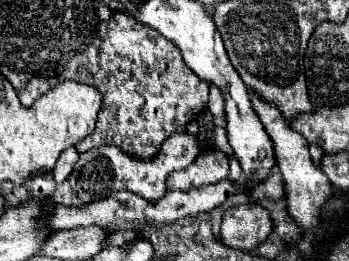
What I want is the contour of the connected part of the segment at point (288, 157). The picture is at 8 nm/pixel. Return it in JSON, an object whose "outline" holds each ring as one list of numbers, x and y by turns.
{"outline":[[251,94,251,100,253,100,253,108,255,108,257,116,261,118,265,130,269,132,269,136,271,136,271,140,275,144,275,158,277,158,277,166,279,166,279,170,283,174,289,214,303,228,315,228,315,226,319,226,321,224,319,210,327,202,327,198,333,194,329,178,313,164,311,156,309,156,309,144,307,144,307,140,299,132,293,132,287,126,287,120,281,116,281,112,269,108,269,104,261,104,257,100,257,96,253,96,253,94]]}

